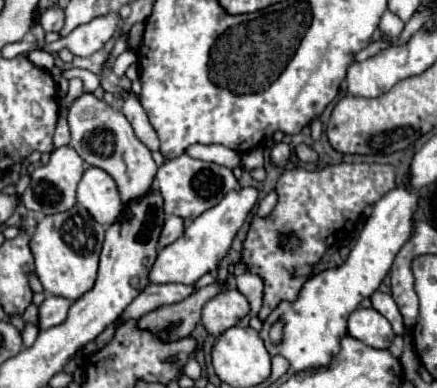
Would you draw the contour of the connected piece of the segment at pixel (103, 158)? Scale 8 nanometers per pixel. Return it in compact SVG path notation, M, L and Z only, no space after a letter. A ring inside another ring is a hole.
M83 94L71 104L67 122L71 130L69 146L75 148L85 162L105 170L115 180L125 210L129 208L131 202L137 202L151 192L155 184L157 164L151 158L151 150L135 136L129 120L123 116L121 110L107 106L93 94Z

